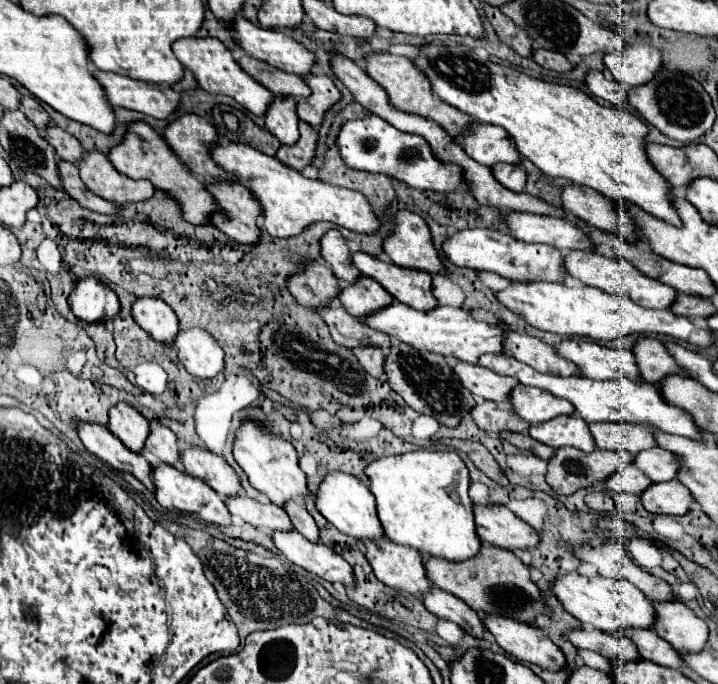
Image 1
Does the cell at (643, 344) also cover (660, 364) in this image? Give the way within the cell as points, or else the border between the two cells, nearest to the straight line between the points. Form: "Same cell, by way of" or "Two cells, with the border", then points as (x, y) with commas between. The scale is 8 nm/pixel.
Same cell, by way of (653, 361)

